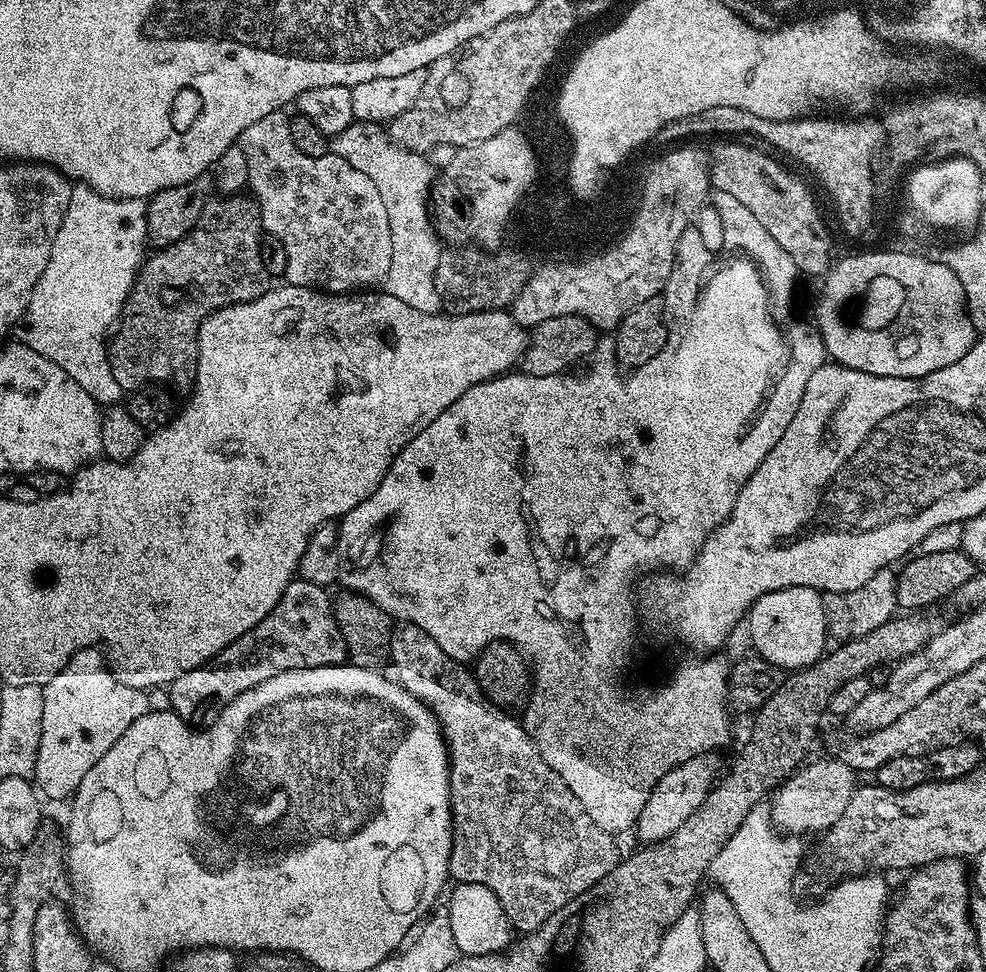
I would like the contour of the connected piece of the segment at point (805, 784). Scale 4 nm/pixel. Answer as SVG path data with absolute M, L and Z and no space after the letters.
M843 759L820 760L817 764L805 763L796 769L779 788L775 789L772 804L770 803L770 819L785 834L805 834L817 832L823 834L846 810L850 798L858 787L858 774L844 763Z

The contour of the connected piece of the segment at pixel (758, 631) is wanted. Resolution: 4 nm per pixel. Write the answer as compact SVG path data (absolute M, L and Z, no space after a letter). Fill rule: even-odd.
M790 586L762 594L748 609L746 625L755 655L781 670L809 668L826 651L830 637L820 593L806 586ZM788 668L788 669L787 669Z

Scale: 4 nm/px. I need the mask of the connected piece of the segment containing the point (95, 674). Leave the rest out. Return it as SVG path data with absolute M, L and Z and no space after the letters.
M96 646L75 652L68 665L42 687L42 738L34 784L50 799L67 801L75 797L82 778L90 774L94 762L98 762L142 714L149 712L149 693L143 688L126 686L126 682L119 680L105 653Z

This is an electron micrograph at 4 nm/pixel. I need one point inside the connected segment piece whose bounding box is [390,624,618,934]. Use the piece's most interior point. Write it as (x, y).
(517, 829)

